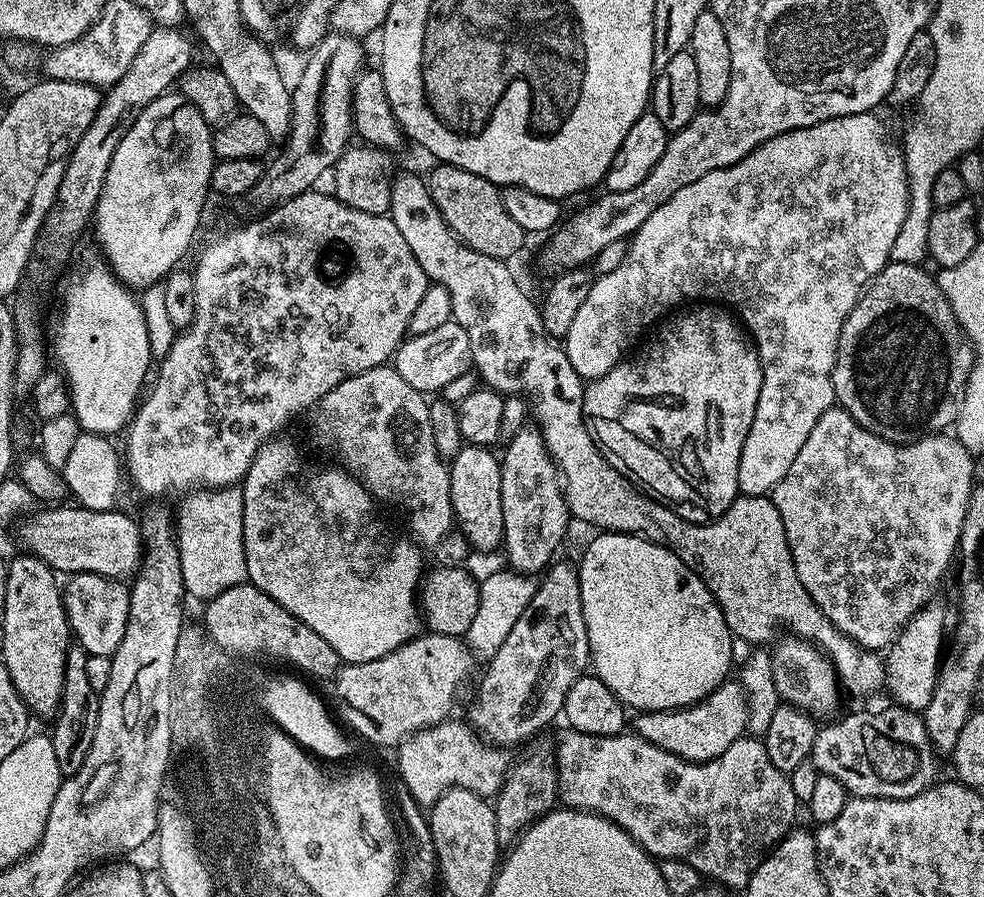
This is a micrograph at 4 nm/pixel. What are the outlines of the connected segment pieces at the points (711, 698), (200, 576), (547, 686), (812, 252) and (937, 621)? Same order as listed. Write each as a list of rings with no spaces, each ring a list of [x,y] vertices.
[[[725,682],[691,708],[671,708],[665,712],[637,711],[635,716],[635,735],[654,742],[654,746],[683,760],[700,764],[704,760],[713,760],[726,754],[728,747],[748,732],[747,694],[741,683]]]
[[[236,486],[230,488],[201,489],[189,493],[176,514],[176,545],[185,593],[189,597],[209,600],[247,579],[244,527],[244,494]]]
[[[553,563],[543,575],[530,606],[514,624],[514,630],[506,634],[506,642],[487,661],[488,669],[480,680],[476,701],[472,704],[466,720],[483,739],[497,745],[520,744],[528,740],[539,728],[544,728],[555,716],[564,710],[564,699],[579,676],[585,675],[590,668],[588,635],[582,614],[580,597],[580,574],[575,563]]]
[[[870,111],[839,116],[830,118],[826,122],[818,122],[814,126],[795,128],[786,134],[778,134],[759,144],[749,156],[742,158],[734,166],[722,170],[710,170],[710,174],[702,174],[698,182],[690,182],[690,186],[682,186],[678,194],[662,202],[662,206],[658,206],[658,210],[654,210],[654,214],[650,214],[650,218],[646,218],[646,222],[642,222],[640,229],[630,237],[626,258],[622,258],[616,269],[610,270],[610,274],[596,276],[593,279],[592,289],[587,294],[585,302],[579,307],[569,333],[562,339],[564,352],[570,358],[570,366],[578,370],[582,379],[591,382],[602,378],[602,374],[606,374],[625,359],[629,355],[628,347],[652,323],[655,325],[663,321],[669,313],[679,309],[685,302],[719,302],[731,309],[750,333],[762,366],[762,390],[758,394],[754,422],[750,426],[750,434],[746,434],[746,442],[742,446],[742,458],[738,462],[739,495],[768,496],[776,484],[782,482],[782,478],[786,478],[786,470],[790,470],[794,458],[798,458],[798,450],[802,450],[806,438],[810,438],[810,430],[814,430],[818,418],[822,418],[822,414],[826,414],[826,410],[836,404],[832,371],[842,326],[850,310],[854,310],[854,306],[860,301],[862,293],[871,285],[872,279],[892,260],[894,238],[898,238],[898,230],[902,230],[902,222],[906,222],[908,175],[904,165],[904,154],[897,145],[895,148],[888,141],[888,128],[876,115],[875,111]]]
[[[936,602],[929,603],[909,620],[896,641],[887,649],[886,692],[896,699],[893,701],[899,707],[923,710],[930,702],[930,694],[934,694],[936,685],[936,674],[940,671],[942,663],[942,653],[946,648],[944,623],[947,620],[947,614],[936,605]]]

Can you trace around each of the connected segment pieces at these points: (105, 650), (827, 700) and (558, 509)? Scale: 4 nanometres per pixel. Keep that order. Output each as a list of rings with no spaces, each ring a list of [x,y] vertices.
[[[77,572],[67,577],[68,585],[62,588],[64,598],[64,612],[68,615],[68,626],[75,643],[82,645],[89,656],[113,656],[118,650],[118,642],[122,642],[122,634],[126,634],[126,618],[130,618],[129,585],[120,578],[109,578]]]
[[[791,634],[777,639],[774,647],[776,649],[772,648],[770,653],[774,686],[777,687],[779,699],[794,708],[801,708],[813,718],[828,715],[831,717],[831,712],[840,704],[842,689],[840,679],[836,677],[836,668],[829,662],[828,657],[812,641],[802,640]]]
[[[525,426],[507,441],[508,449],[500,460],[502,482],[502,552],[508,555],[507,567],[521,574],[543,573],[553,563],[556,551],[568,532],[570,513],[564,500],[562,477],[552,461],[539,427]]]

